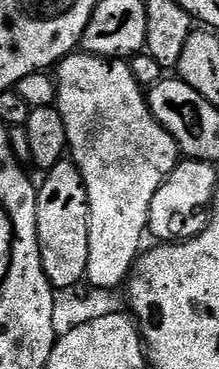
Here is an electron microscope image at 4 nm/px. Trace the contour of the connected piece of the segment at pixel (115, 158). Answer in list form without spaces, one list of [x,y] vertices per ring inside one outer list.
[[[79,52],[61,57],[54,70],[56,101],[54,108],[66,124],[66,140],[71,161],[76,163],[88,193],[88,235],[90,256],[86,256],[84,277],[92,290],[119,291],[127,283],[136,259],[142,253],[148,229],[150,200],[162,188],[165,180],[182,161],[180,145],[162,128],[148,107],[145,91],[134,80],[132,67],[118,58],[95,58],[93,54]]]

